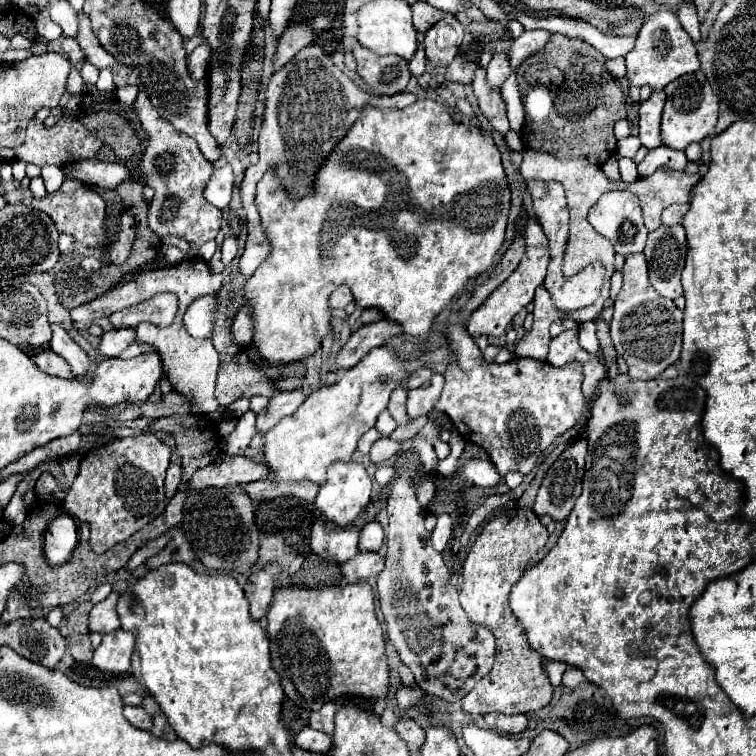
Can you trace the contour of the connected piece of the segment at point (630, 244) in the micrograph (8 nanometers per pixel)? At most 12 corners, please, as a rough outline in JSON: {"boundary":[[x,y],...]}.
{"boundary":[[606,191],[588,221],[616,253],[644,251],[638,197]]}

